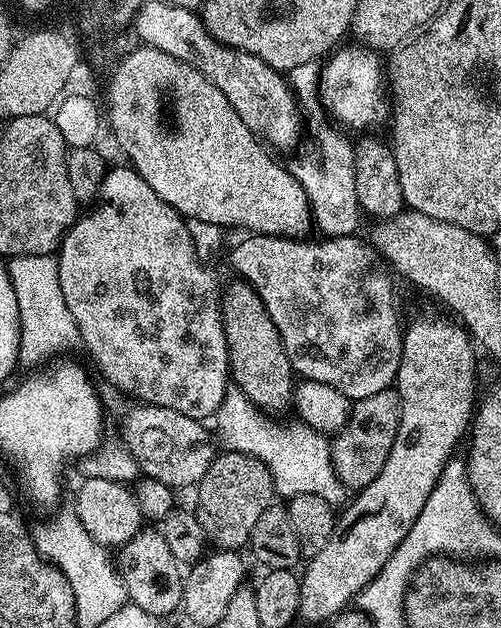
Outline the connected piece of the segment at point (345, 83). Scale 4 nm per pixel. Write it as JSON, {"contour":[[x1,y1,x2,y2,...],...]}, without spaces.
{"contour":[[363,44,351,45,337,49,327,59,329,62,321,65,319,105,323,112,325,110,333,119,328,118,340,128,345,126,348,130,358,130,380,126,383,122,385,125,390,118,390,102,386,97,385,63,380,63,381,55,375,49]]}

